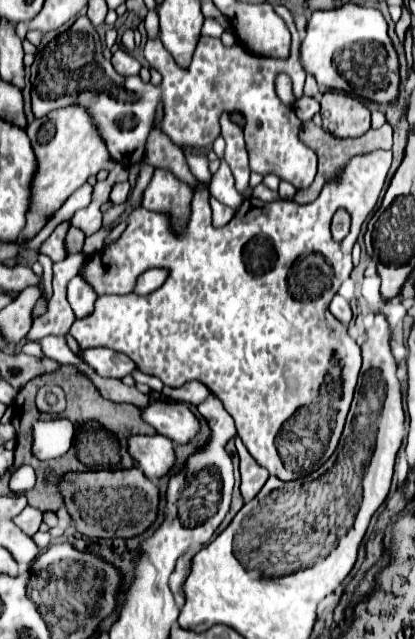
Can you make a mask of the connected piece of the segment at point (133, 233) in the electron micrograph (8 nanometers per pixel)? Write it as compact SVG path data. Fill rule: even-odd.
M372 151L372 153L368 153L368 155L356 155L356 157L352 157L350 161L348 161L348 165L344 167L344 171L340 171L340 173L336 173L330 181L326 181L326 185L322 187L322 193L320 193L320 197L316 199L316 201L312 201L312 203L308 203L308 205L298 205L296 201L288 201L288 199L278 199L278 201L272 201L272 203L266 203L266 201L260 201L260 199L256 199L256 197L246 197L244 199L244 203L240 205L240 209L236 211L236 215L232 217L232 221L228 223L228 225L224 225L224 227L214 227L212 225L212 211L210 211L210 203L208 203L208 191L196 191L194 193L194 215L192 215L192 219L190 219L190 225L188 225L188 231L182 235L182 237L174 237L174 233L170 231L170 221L162 215L162 213L152 213L152 211L148 211L148 209L134 209L130 215L128 215L128 227L126 227L126 231L120 235L120 238L107 246L104 246L102 250L96 251L96 253L92 253L84 263L82 263L82 267L80 267L80 277L96 291L96 295L104 295L104 297L98 297L96 299L96 303L94 303L94 311L86 317L86 319L80 319L80 321L76 321L74 323L74 327L72 327L72 337L78 341L78 345L82 347L82 349L90 349L90 347L108 347L108 349L114 349L114 351L120 351L120 353L124 353L124 355L128 355L130 359L134 359L136 361L136 365L140 367L140 371L142 373L148 373L148 375L156 375L156 377L160 377L162 381L164 381L164 385L170 385L170 387L180 387L180 385L184 385L186 381L192 381L192 379L198 379L198 381L202 381L222 403L224 403L224 407L226 407L226 411L232 415L232 419L236 421L236 429L238 429L238 437L244 441L244 445L246 445L246 449L250 451L250 455L256 459L256 463L260 465L260 467L264 467L264 469L268 469L268 473L270 475L276 475L276 477L280 477L280 479L284 479L284 481L294 481L294 479L302 479L302 477L306 477L306 475L310 475L312 471L316 471L320 465L324 465L324 459L330 459L330 455L336 451L336 443L338 443L338 439L340 439L340 423L344 423L344 419L346 419L346 413L348 413L348 407L350 407L350 401L352 401L352 393L354 393L354 387L357 385L358 377L360 374L360 368L362 364L362 356L360 347L354 342L354 340L348 334L348 327L340 322L336 317L334 317L328 309L330 305L330 301L332 301L332 297L338 293L338 289L340 289L340 285L342 285L342 281L346 281L348 277L350 277L350 271L352 271L352 247L354 247L354 243L356 243L356 237L358 237L358 233L360 233L360 227L362 227L362 223L364 223L364 219L368 217L368 213L374 209L374 205L376 205L376 201L378 201L378 195L380 195L380 191L382 191L382 185L384 185L384 181L386 181L386 173L388 173L388 169L390 169L390 163L392 163L392 151ZM340 207L344 207L348 213L350 213L350 217L352 217L352 227L350 227L350 233L348 233L348 237L344 239L344 241L340 241L340 243L336 243L334 239L332 239L330 225L332 221L332 215L340 209ZM152 267L166 267L168 271L170 271L170 275L168 275L168 279L166 279L166 283L160 287L160 289L156 289L154 293L148 293L148 295L136 295L136 293L128 293L128 291L134 291L134 287L136 287L136 279L146 271L146 269L152 269ZM328 379L332 379L332 381L338 381L338 385L332 385L332 387L328 387L328 391L326 391L326 395L324 395L324 387L326 387L326 383L328 383ZM300 407L304 407L304 411L302 411L302 417L300 417L300 421L298 423L286 423L296 411L300 411Z

